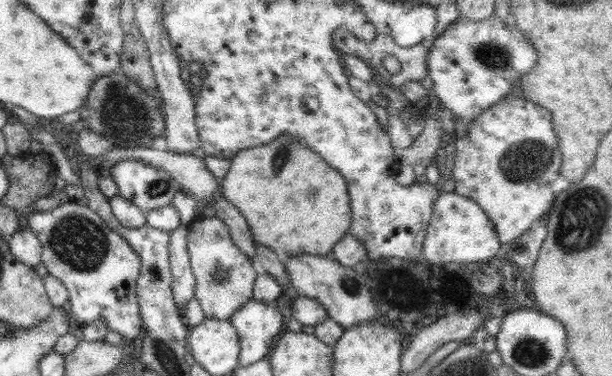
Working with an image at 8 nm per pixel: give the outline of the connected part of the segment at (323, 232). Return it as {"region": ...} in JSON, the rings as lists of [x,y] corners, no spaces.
{"region":[[[281,134],[281,136],[273,140],[270,144],[255,146],[254,148],[248,148],[237,152],[230,159],[230,162],[228,173],[220,179],[221,195],[244,215],[246,222],[249,224],[250,232],[253,235],[253,241],[262,246],[271,248],[278,255],[282,263],[286,263],[286,259],[294,257],[295,254],[328,255],[334,248],[334,245],[347,234],[347,230],[350,228],[350,223],[352,222],[352,213],[349,205],[350,197],[346,179],[337,170],[334,170],[329,164],[326,164],[321,156],[318,156],[318,154],[305,144],[302,144],[297,138],[289,134]]]}

